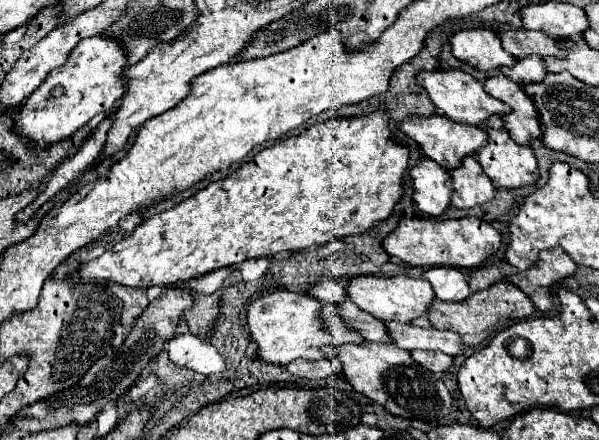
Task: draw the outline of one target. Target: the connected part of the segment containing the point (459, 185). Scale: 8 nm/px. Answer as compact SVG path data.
M467 156L461 168L449 172L453 178L451 206L473 208L495 198L495 186L489 176L483 176L481 170L483 168L479 168L479 162L473 156Z

